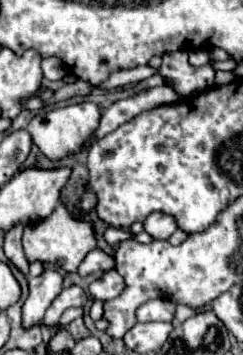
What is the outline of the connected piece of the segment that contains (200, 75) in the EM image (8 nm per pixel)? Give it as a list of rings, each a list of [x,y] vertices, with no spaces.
[[[172,51],[162,57],[160,75],[172,81],[172,87],[182,95],[188,97],[196,89],[210,89],[214,85],[216,71],[210,63],[202,67],[192,67],[184,57],[184,51]]]

